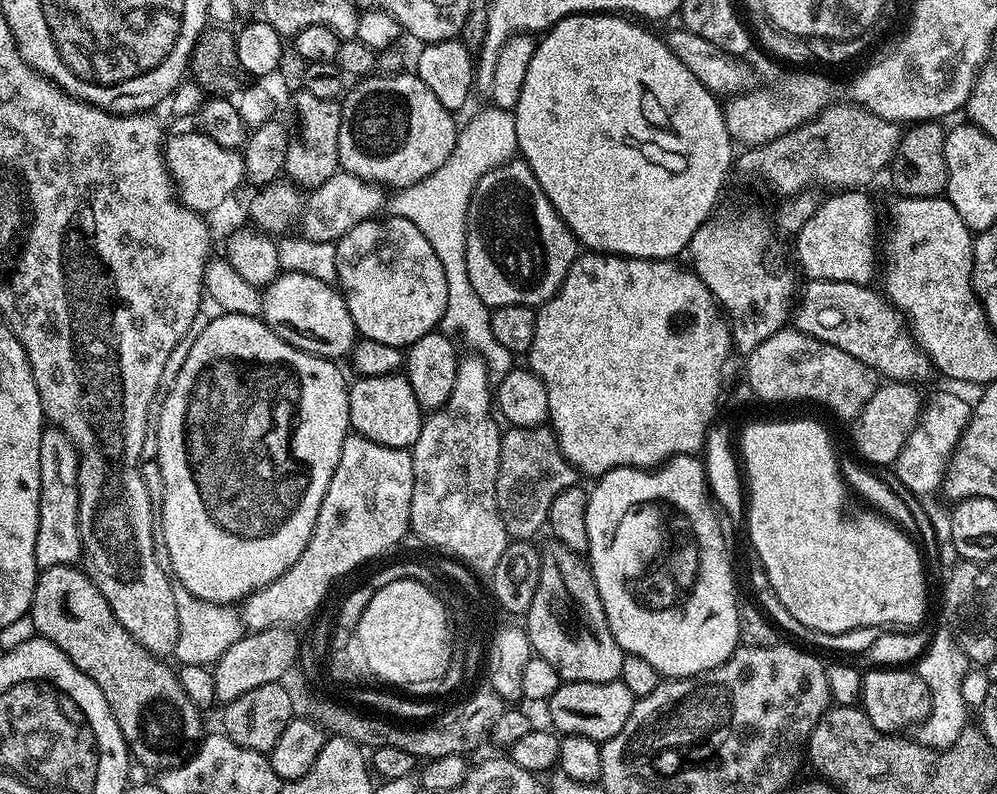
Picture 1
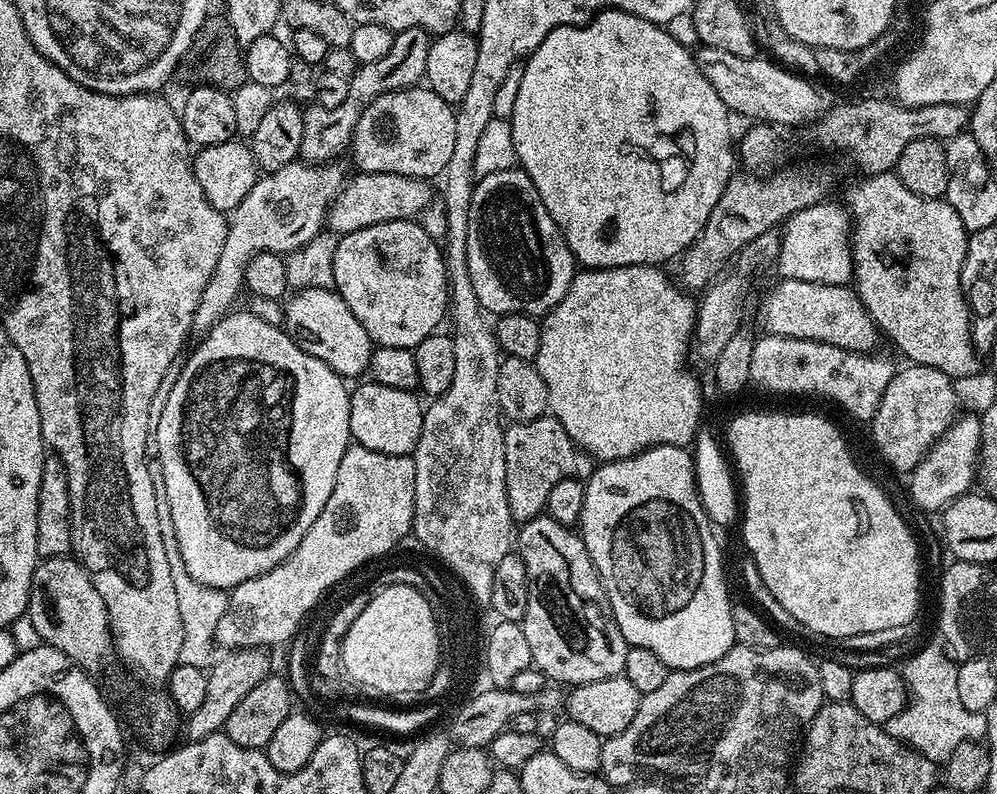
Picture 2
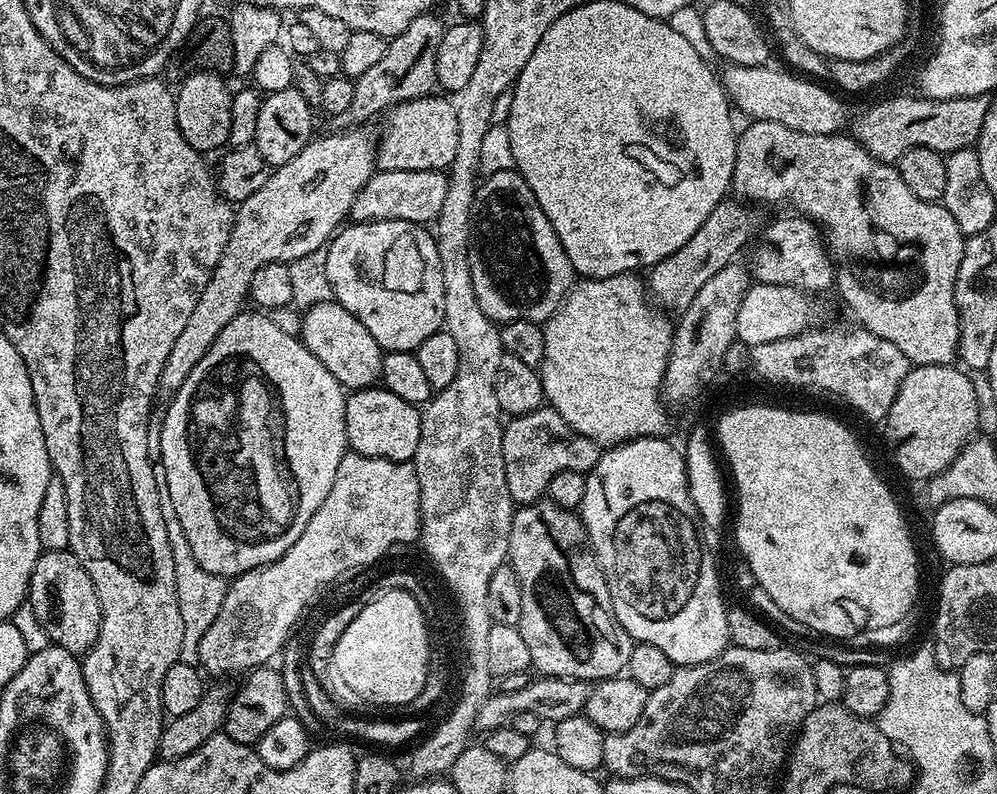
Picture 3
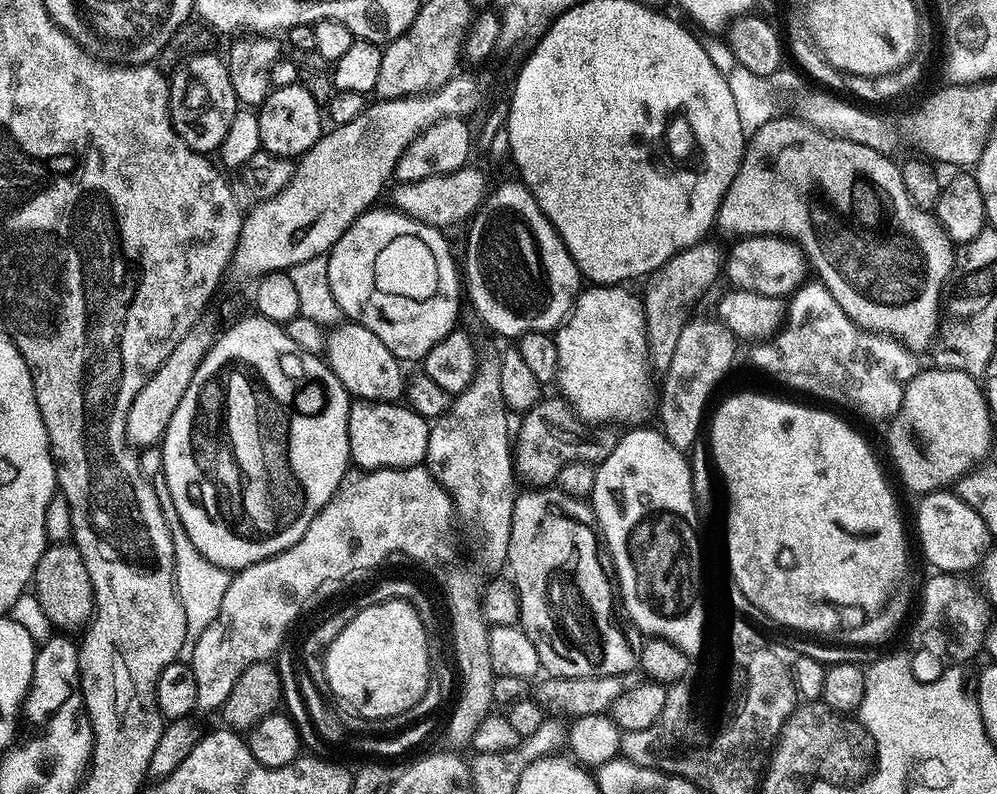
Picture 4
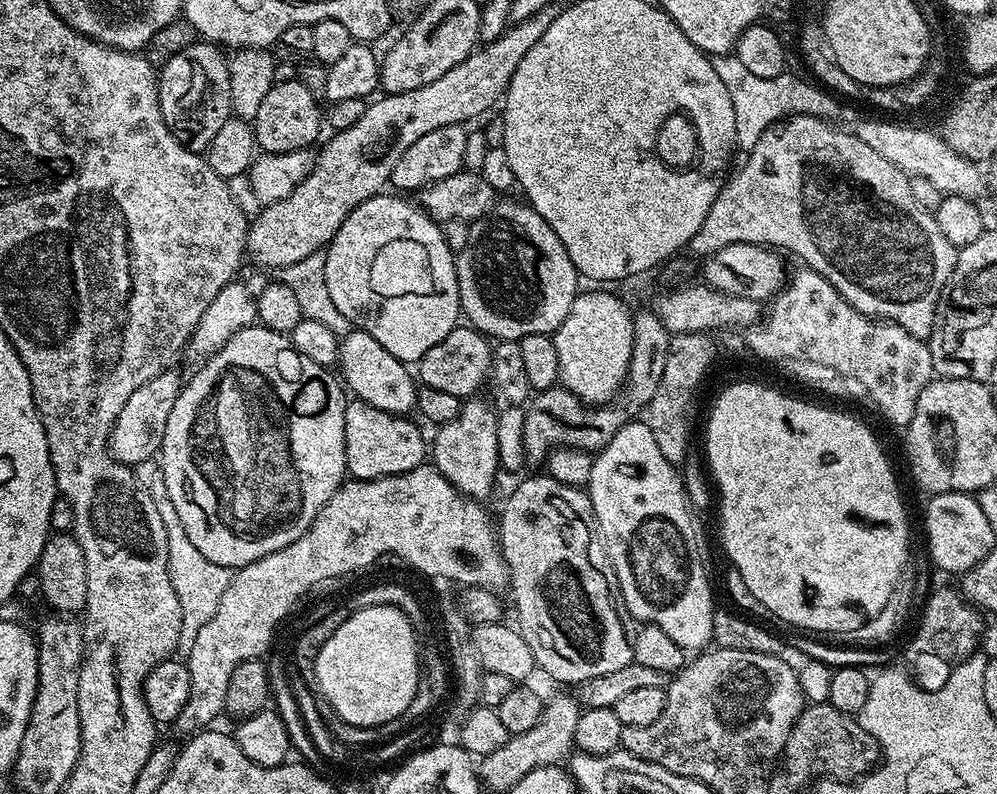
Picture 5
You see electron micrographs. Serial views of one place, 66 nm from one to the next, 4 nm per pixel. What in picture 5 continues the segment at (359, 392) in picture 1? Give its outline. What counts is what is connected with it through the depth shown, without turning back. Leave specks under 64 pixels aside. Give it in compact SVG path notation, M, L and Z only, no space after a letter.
M349 399L346 403L346 469L353 480L377 480L383 476L397 476L419 468L426 460L426 440L420 428L407 415L395 416L393 412L378 410L378 406L370 406L365 400Z

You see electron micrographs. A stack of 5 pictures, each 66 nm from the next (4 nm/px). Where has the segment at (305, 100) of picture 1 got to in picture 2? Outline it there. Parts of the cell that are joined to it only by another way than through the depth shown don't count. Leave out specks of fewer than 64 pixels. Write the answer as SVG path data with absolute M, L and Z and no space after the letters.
M408 28L404 32L397 32L393 35L390 54L386 54L386 58L378 58L378 62L357 67L350 81L350 95L346 102L342 102L342 106L327 108L315 102L309 103L302 111L302 146L299 159L310 164L327 164L335 161L336 155L351 145L352 131L358 122L360 112L365 104L372 101L372 97L399 88L414 88L424 80L426 54L431 45L429 33L422 28Z

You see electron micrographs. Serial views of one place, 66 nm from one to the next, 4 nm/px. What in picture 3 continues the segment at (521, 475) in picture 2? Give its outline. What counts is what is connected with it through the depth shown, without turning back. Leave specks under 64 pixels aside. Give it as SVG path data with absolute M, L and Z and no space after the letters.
M550 406L536 412L513 416L504 424L502 462L506 470L506 486L513 505L535 504L547 493L550 478L563 472L591 472L602 455L594 441L579 436Z

